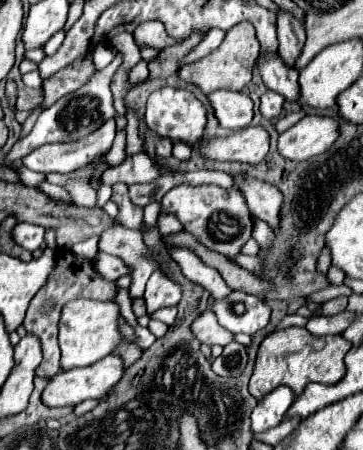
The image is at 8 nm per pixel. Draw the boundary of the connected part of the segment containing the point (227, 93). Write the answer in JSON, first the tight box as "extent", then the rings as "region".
{"extent":[209,90,253,128],"region":[[[215,90],[209,96],[215,118],[223,128],[245,128],[253,118],[253,102],[249,96],[231,90]]]}

